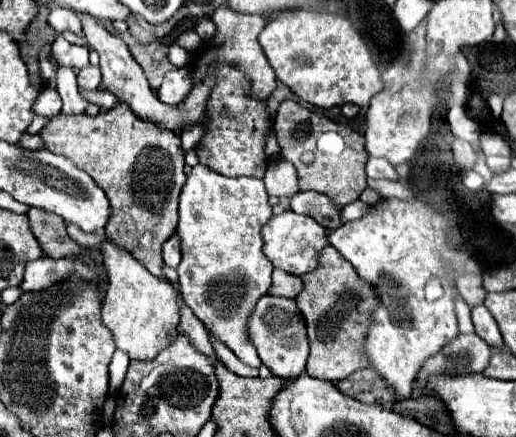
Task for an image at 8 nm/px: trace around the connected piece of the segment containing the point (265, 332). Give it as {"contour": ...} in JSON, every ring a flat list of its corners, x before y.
{"contour":[[272,294,262,296,248,320,248,336,258,348,262,364,268,366,274,376,296,378,304,372,308,360,308,338,306,338,306,324,302,320,302,312,298,310,296,300]]}

